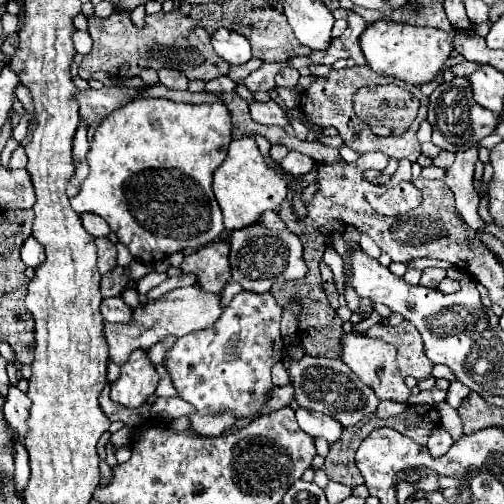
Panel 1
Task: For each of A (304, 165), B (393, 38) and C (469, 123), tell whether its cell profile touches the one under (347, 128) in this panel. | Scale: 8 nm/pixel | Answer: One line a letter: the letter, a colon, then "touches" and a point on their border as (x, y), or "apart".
A: apart
B: touches (377, 72)
C: touches (427, 108)

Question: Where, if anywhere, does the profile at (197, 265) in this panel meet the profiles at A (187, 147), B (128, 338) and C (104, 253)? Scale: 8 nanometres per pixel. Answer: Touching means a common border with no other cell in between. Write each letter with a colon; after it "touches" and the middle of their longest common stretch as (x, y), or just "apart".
A: touches (206, 244)
B: touches (207, 290)
C: apart

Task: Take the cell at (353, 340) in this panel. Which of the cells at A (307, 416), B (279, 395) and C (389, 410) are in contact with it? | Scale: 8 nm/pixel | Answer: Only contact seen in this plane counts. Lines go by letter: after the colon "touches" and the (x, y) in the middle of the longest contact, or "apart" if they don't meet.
A: apart
B: apart
C: touches (393, 400)

